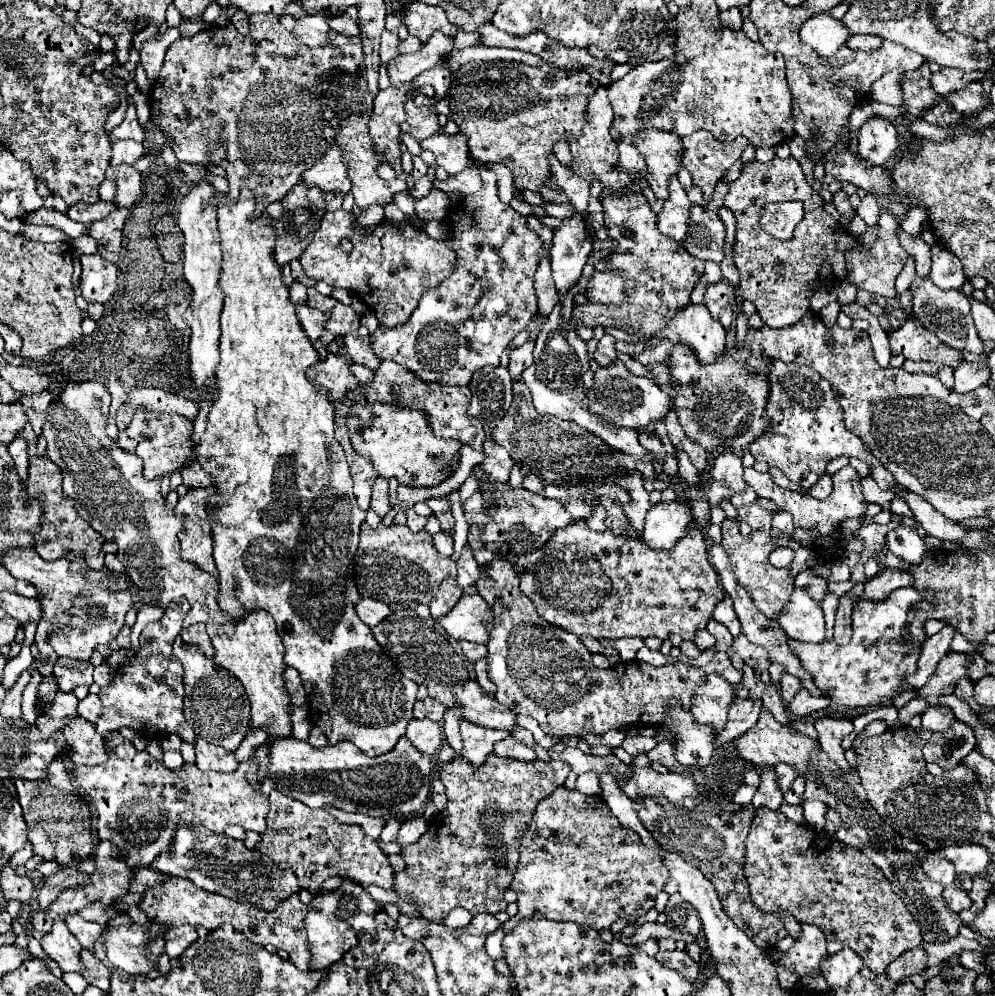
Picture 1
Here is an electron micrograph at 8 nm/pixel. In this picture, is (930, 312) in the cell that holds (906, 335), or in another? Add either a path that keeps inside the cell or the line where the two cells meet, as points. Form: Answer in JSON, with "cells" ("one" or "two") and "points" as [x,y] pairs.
{"cells":"two","points":[[911,315],[914,319],[917,319],[917,322],[926,331],[929,331],[929,334],[934,334],[942,343],[945,343],[945,346],[962,352]]}

